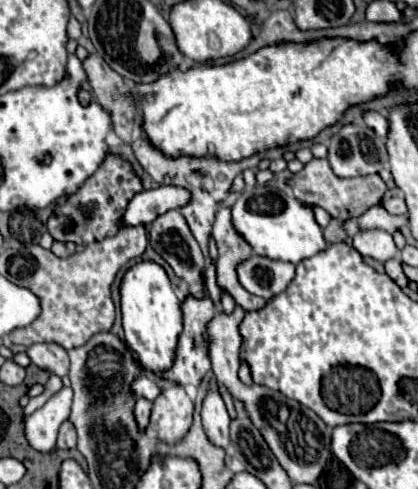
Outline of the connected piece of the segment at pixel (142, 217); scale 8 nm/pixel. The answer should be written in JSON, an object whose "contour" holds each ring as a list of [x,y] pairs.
{"contour":[[[160,186],[154,190],[142,190],[138,192],[130,204],[124,208],[124,214],[120,218],[120,226],[150,226],[150,222],[172,210],[180,208],[188,202],[188,192],[184,188],[176,186]]]}

